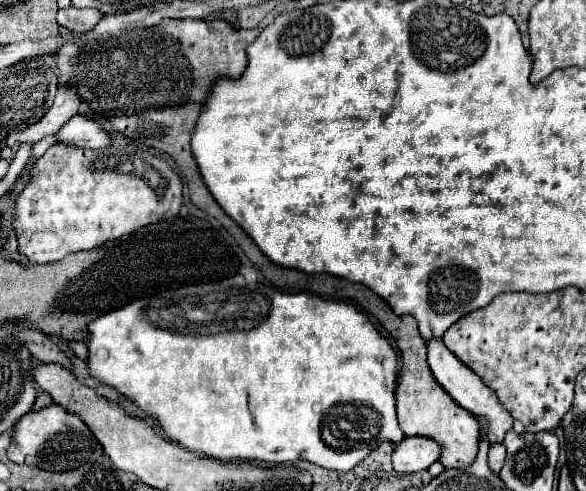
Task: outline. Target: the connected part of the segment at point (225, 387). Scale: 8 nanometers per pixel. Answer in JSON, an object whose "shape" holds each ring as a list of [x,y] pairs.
{"shape":[[[233,276],[223,282],[215,284],[199,284],[199,286],[185,286],[177,290],[165,290],[153,298],[141,298],[117,310],[111,310],[89,324],[89,372],[91,376],[99,378],[103,384],[117,388],[129,400],[133,400],[139,408],[153,414],[165,434],[181,442],[185,448],[193,452],[203,452],[221,462],[241,462],[241,460],[255,460],[255,462],[269,462],[269,464],[289,464],[295,460],[307,460],[317,466],[349,472],[359,462],[363,462],[371,450],[375,450],[381,442],[399,444],[405,434],[399,430],[395,404],[387,402],[387,396],[395,396],[397,386],[397,354],[389,340],[377,332],[377,328],[369,322],[367,314],[359,312],[353,304],[335,302],[335,300],[321,300],[309,294],[283,294],[271,290],[263,284],[247,284],[243,276]]]}

